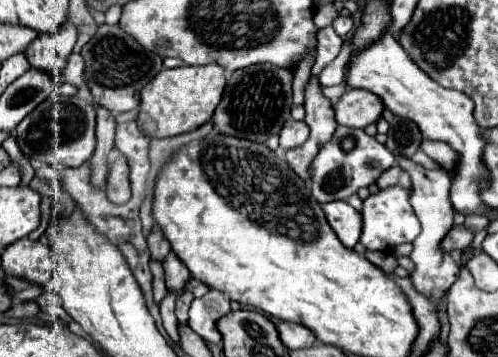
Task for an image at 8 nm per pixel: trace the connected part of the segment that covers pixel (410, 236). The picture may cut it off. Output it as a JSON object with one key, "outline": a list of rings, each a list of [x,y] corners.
{"outline":[[[390,185],[364,199],[362,207],[362,235],[360,243],[372,251],[392,251],[402,243],[412,243],[420,235],[420,221],[410,205],[410,189]]]}

